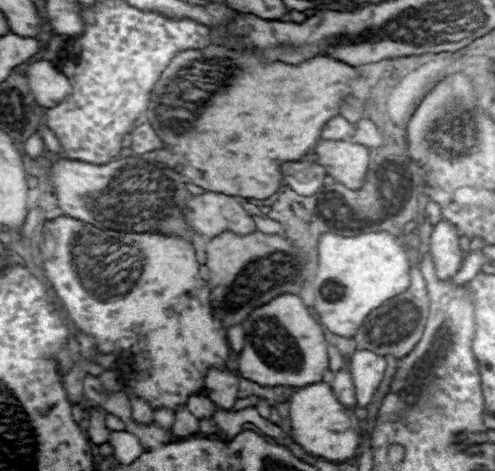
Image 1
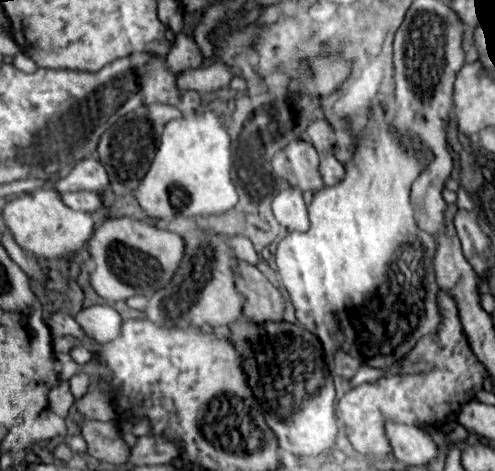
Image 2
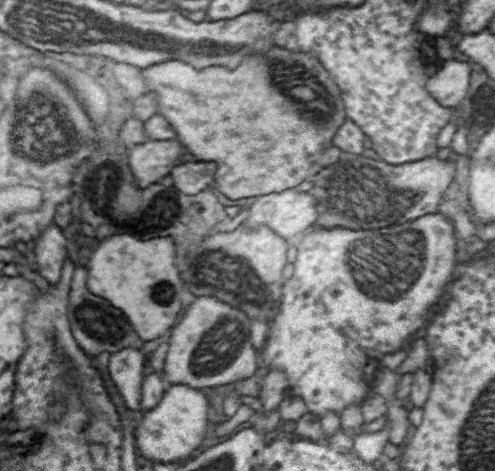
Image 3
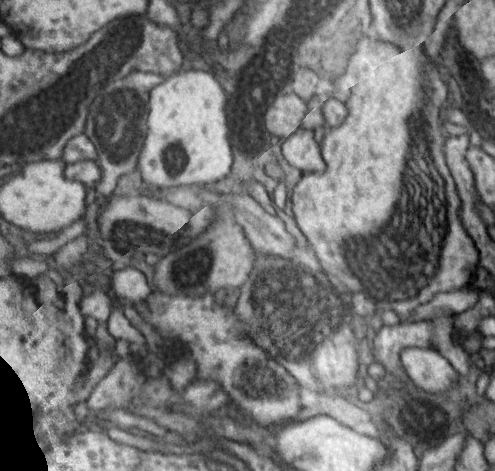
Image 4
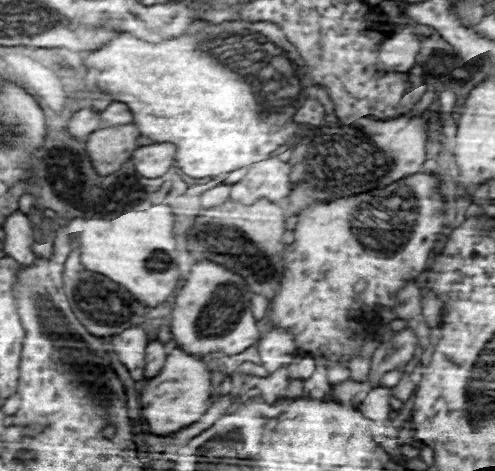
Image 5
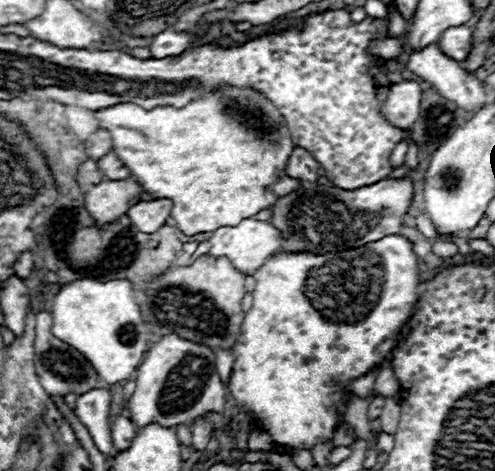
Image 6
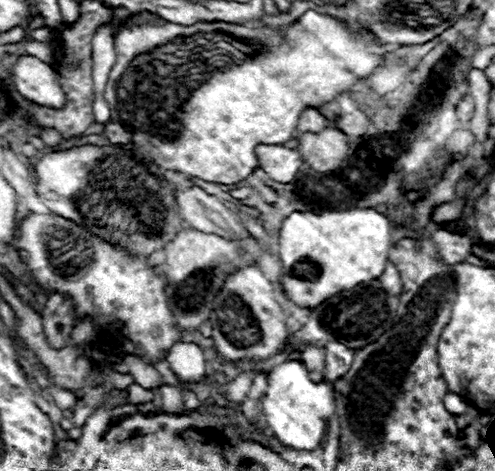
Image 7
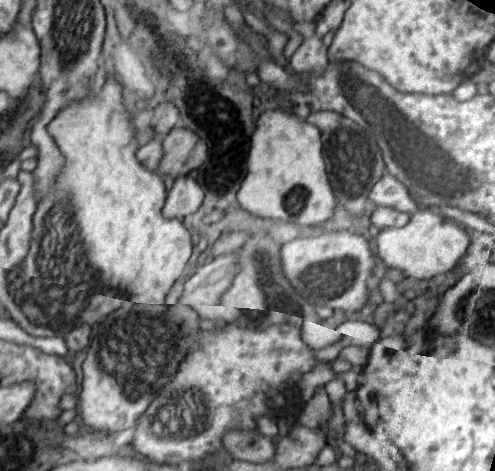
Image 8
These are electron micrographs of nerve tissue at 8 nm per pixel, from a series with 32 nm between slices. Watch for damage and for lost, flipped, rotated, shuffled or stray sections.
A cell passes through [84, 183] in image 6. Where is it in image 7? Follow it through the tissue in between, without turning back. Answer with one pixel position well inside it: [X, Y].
[353, 125]

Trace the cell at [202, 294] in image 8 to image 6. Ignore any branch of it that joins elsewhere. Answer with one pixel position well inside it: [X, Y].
[249, 246]

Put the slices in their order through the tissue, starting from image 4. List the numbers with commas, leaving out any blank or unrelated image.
4, 7, 8, 2, 5, 1, 3, 6

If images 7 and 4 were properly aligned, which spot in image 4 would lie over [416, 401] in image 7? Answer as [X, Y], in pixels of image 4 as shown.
[21, 82]

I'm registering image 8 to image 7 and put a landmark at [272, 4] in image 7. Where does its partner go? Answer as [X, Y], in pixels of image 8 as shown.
[29, 161]

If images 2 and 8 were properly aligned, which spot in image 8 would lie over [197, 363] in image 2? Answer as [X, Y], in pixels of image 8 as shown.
[223, 357]

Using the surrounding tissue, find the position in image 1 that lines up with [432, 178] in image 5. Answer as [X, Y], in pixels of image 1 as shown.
[54, 225]

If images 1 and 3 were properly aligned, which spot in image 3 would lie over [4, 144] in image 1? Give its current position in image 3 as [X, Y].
[490, 144]

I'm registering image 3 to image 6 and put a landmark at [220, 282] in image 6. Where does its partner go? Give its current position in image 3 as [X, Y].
[260, 249]

